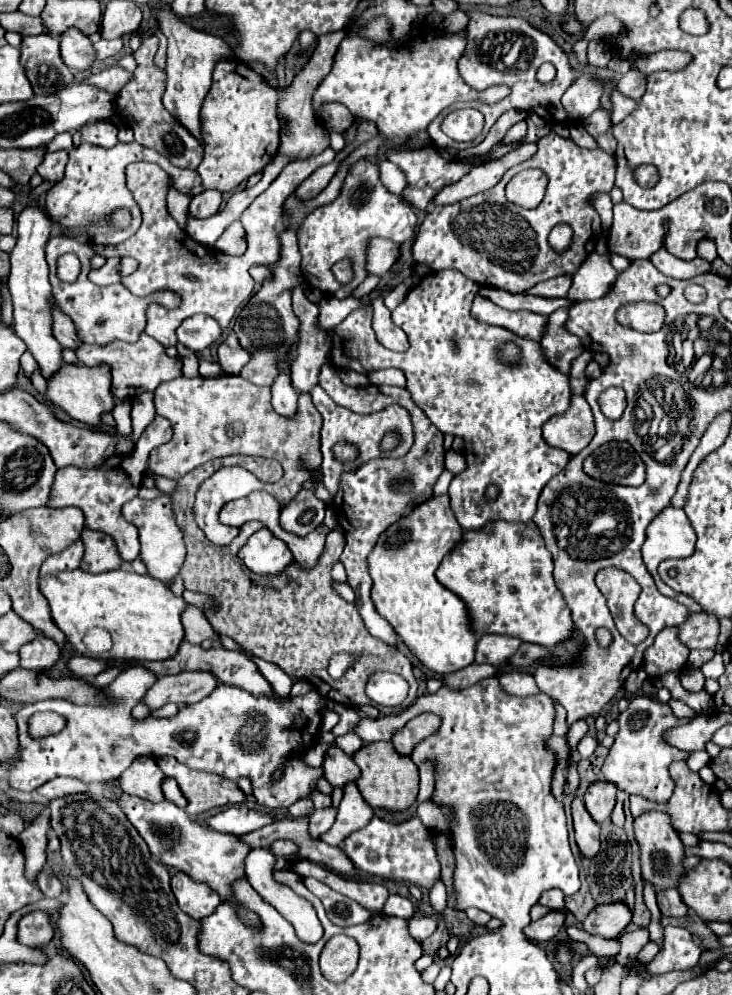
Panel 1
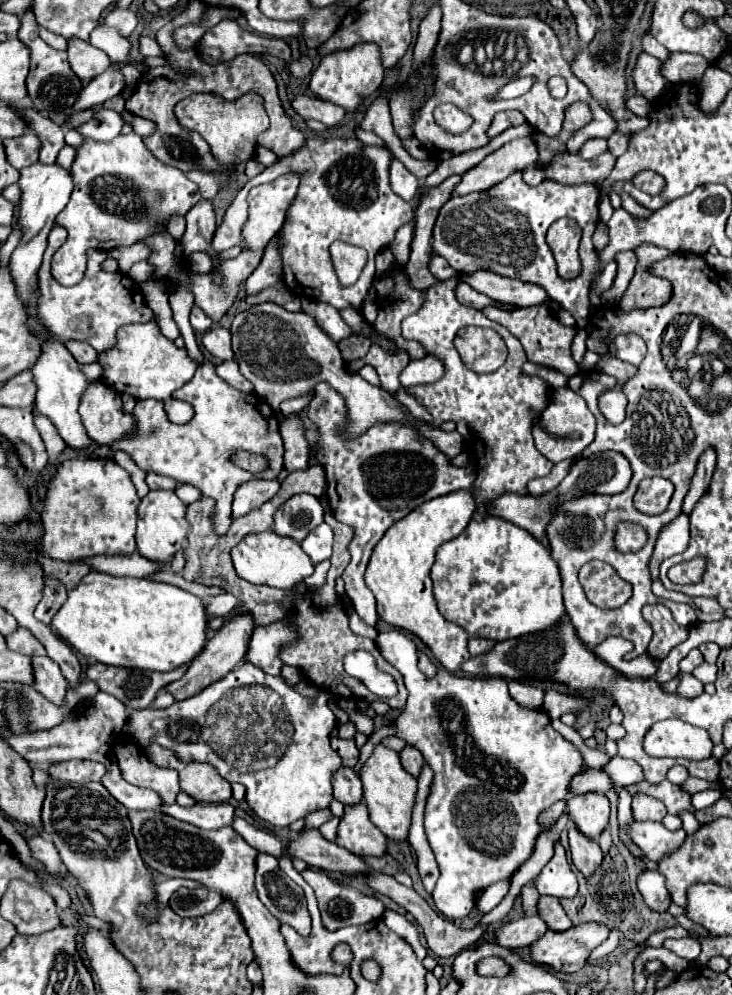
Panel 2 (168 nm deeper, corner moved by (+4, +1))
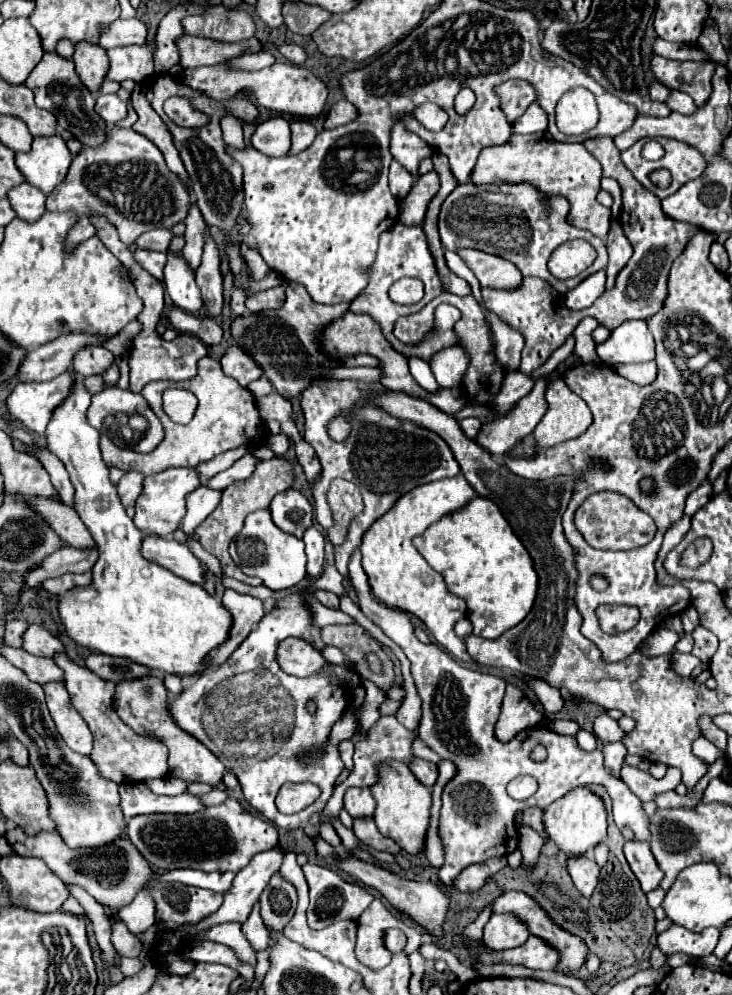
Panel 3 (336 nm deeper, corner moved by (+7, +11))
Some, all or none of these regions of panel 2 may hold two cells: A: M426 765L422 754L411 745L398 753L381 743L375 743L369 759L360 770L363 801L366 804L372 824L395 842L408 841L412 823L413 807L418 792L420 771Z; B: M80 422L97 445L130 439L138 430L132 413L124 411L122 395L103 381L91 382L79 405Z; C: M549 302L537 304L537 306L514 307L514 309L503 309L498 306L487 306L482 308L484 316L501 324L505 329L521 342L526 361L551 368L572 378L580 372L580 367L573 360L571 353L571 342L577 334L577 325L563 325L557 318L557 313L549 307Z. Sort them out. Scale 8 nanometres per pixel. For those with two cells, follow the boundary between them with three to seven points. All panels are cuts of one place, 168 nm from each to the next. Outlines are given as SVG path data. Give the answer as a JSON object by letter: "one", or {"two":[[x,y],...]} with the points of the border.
{"A":{"two":[[400,753],[400,764],[417,779]]},"B":"one","C":"one"}

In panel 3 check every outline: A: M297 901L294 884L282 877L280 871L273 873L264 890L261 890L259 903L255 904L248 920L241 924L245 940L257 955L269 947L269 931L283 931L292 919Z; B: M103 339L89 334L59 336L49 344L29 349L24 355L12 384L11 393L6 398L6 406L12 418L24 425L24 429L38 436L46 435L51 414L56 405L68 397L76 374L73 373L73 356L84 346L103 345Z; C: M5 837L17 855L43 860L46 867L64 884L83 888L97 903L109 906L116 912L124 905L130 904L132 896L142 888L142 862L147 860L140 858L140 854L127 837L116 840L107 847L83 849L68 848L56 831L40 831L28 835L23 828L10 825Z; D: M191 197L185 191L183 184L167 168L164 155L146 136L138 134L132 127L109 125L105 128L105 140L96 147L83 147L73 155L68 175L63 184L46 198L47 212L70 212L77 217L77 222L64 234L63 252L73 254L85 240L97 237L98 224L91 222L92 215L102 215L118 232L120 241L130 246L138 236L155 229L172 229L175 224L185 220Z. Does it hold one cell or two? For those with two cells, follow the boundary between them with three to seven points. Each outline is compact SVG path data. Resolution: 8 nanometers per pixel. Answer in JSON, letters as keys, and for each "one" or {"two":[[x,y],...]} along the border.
{"A":{"two":[[259,903],[259,916],[269,930]]},"B":{"two":[[71,370],[66,370],[46,381],[15,382]]},"C":"one","D":"one"}

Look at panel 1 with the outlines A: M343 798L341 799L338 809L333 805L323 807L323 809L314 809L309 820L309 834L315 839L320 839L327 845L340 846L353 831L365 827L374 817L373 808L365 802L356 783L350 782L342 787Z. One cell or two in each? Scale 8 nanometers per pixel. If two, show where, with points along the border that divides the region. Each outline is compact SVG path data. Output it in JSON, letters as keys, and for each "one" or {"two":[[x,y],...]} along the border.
{"A":{"two":[[338,809],[334,823],[319,837]]}}

